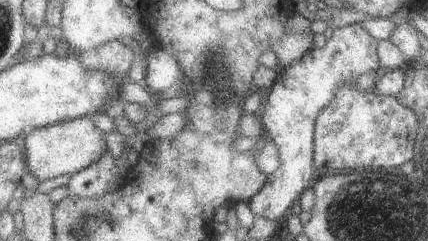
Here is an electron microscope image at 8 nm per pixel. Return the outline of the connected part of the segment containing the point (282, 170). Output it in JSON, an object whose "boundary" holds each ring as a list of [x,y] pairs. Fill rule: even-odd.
{"boundary":[[[357,22],[335,28],[320,47],[306,51],[300,59],[275,74],[265,102],[258,111],[262,129],[277,146],[279,167],[265,176],[264,184],[246,204],[252,215],[265,219],[285,218],[291,203],[311,186],[317,173],[312,162],[312,141],[316,113],[332,98],[334,87],[341,81],[356,79],[368,71],[380,73],[376,39]]]}

